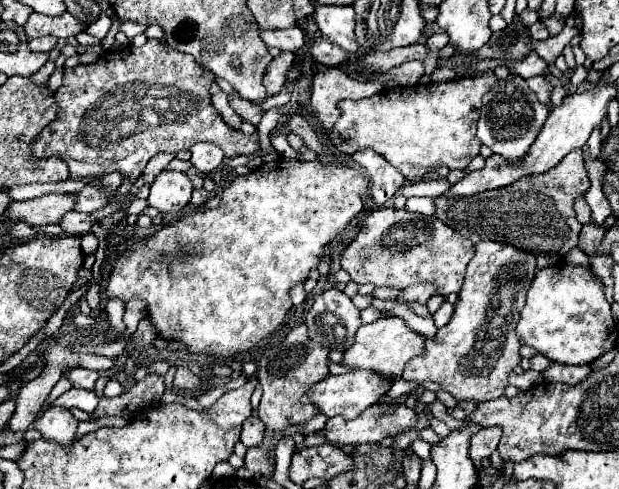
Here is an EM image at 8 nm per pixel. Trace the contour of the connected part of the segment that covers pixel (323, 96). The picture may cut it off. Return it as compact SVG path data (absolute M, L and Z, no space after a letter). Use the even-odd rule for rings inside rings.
M318 65L314 67L314 87L312 87L312 111L324 131L332 131L334 123L340 117L338 103L342 99L366 99L384 89L382 83L370 81L370 83L360 83L356 79L346 77L346 73L338 71L336 67L324 67Z

